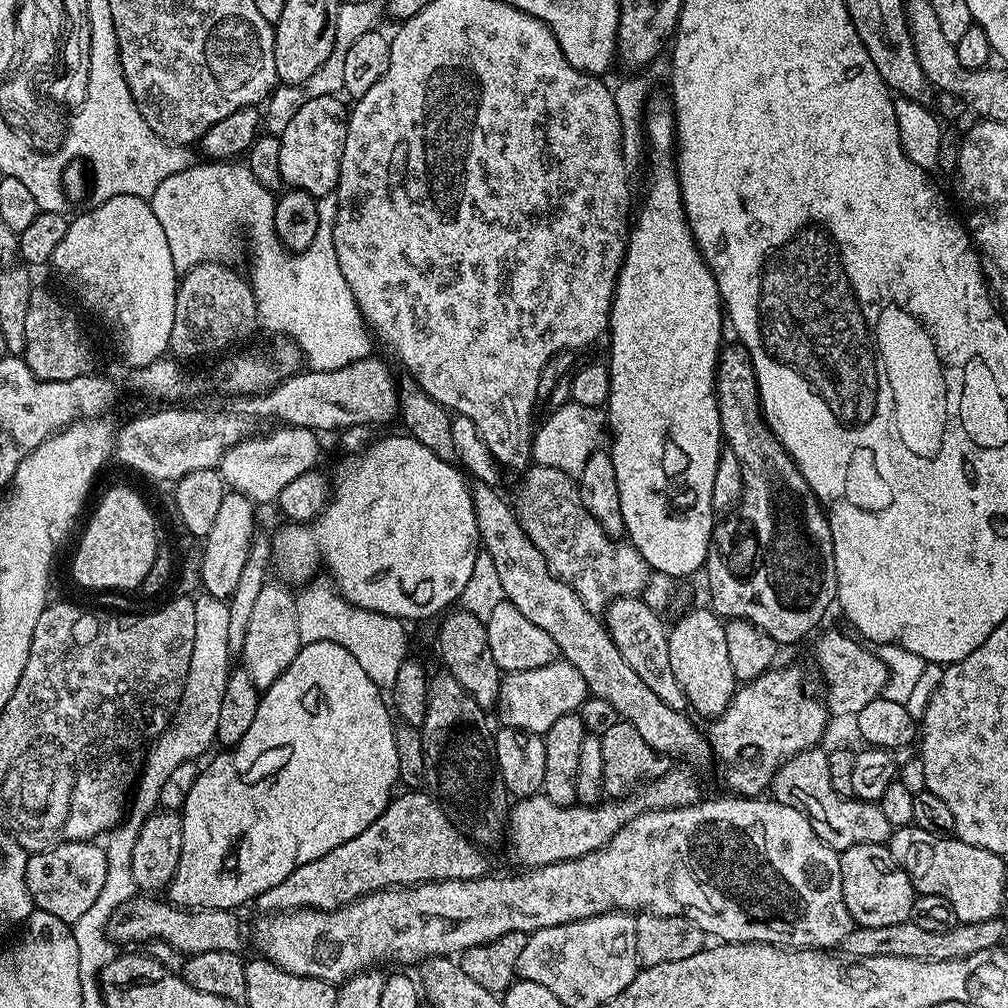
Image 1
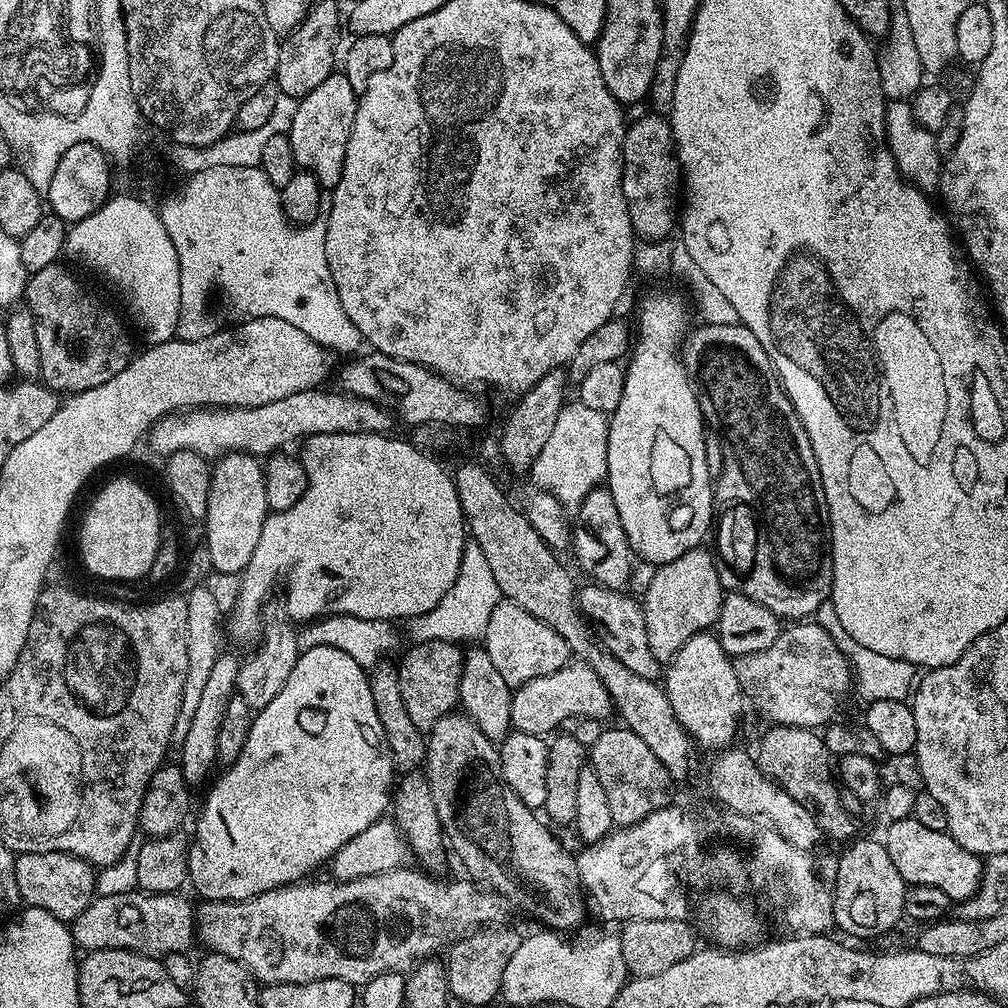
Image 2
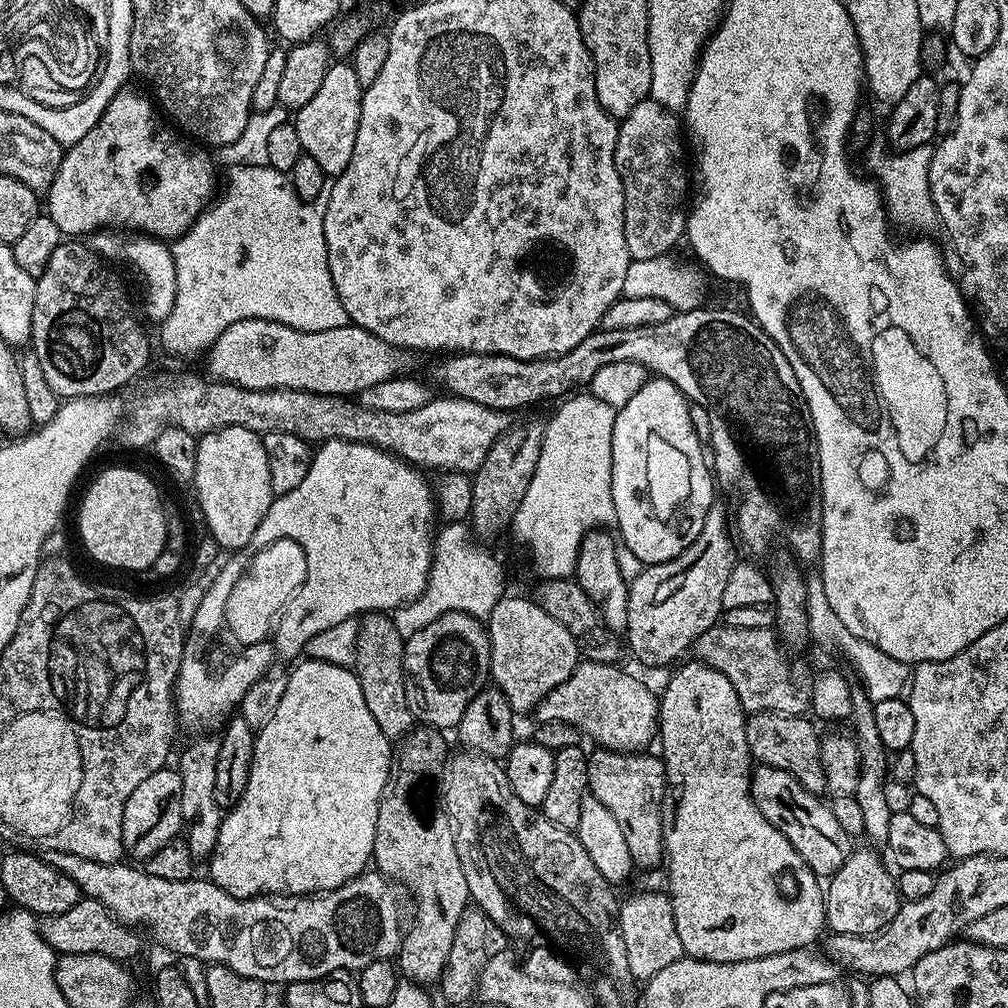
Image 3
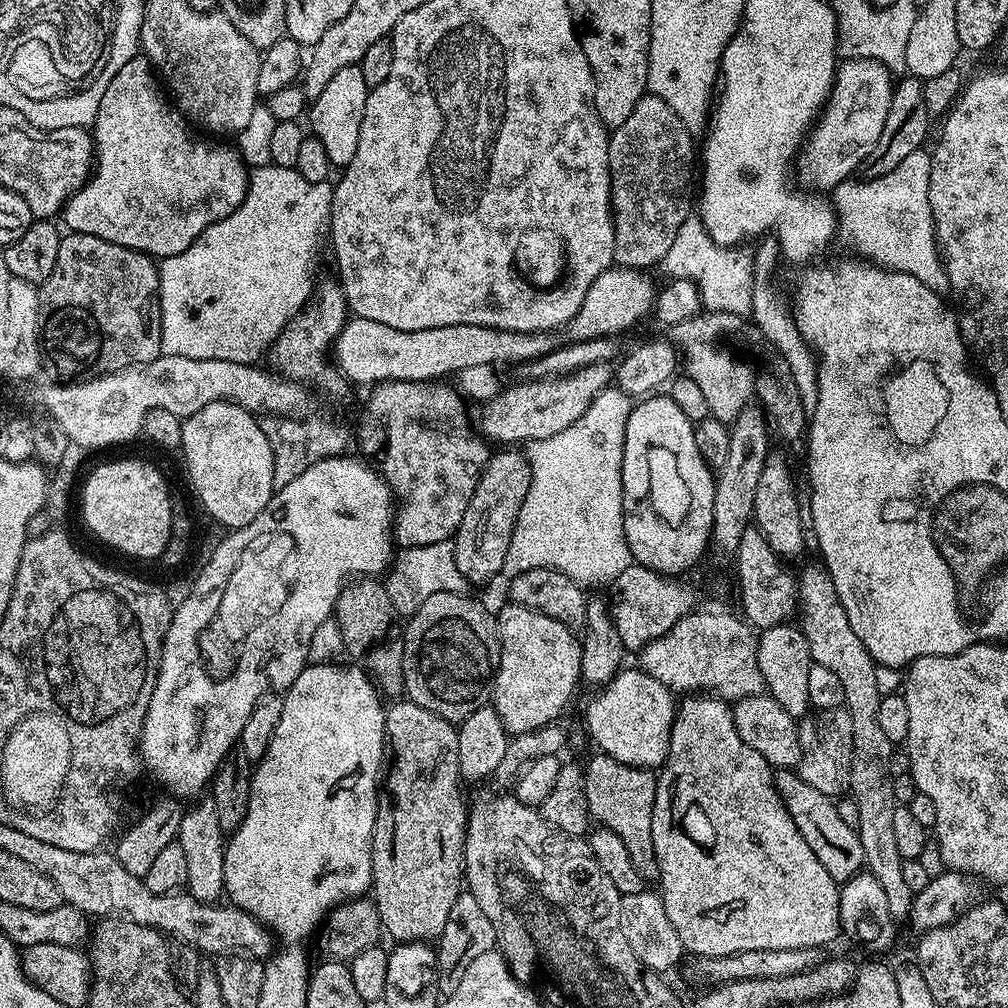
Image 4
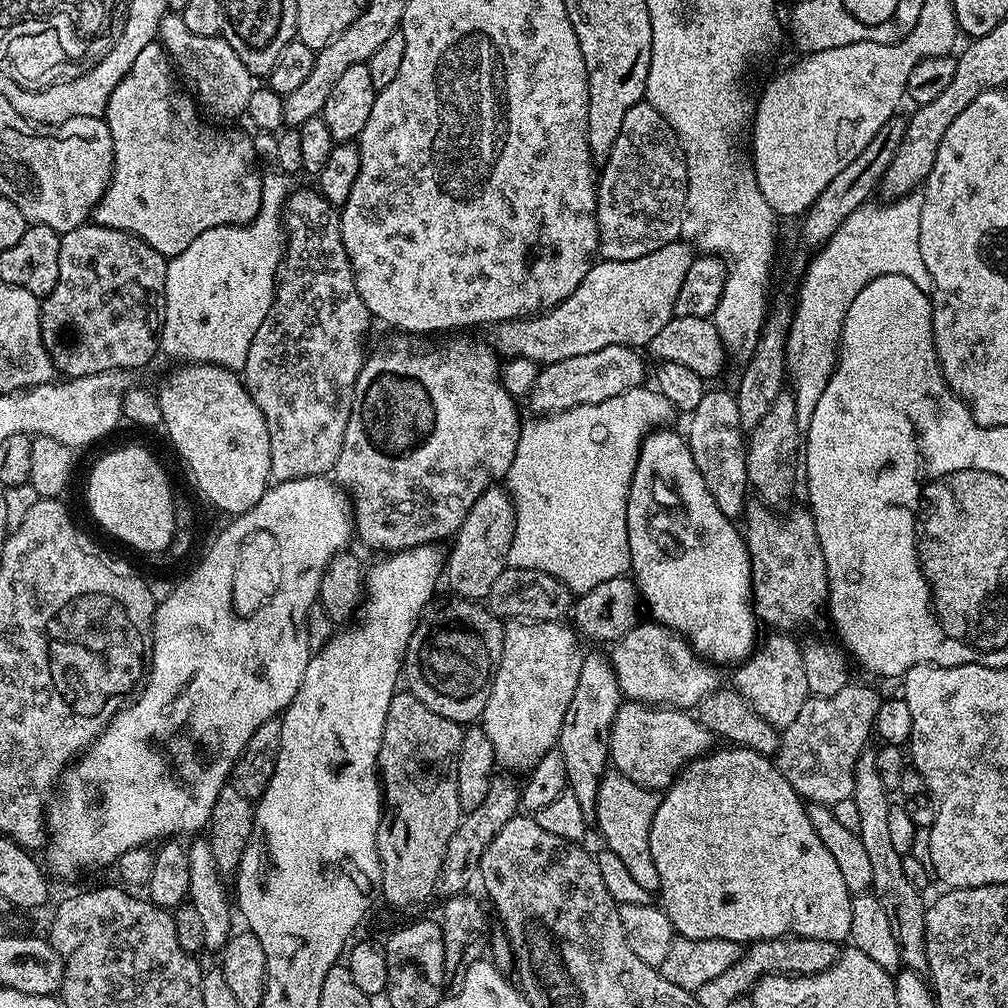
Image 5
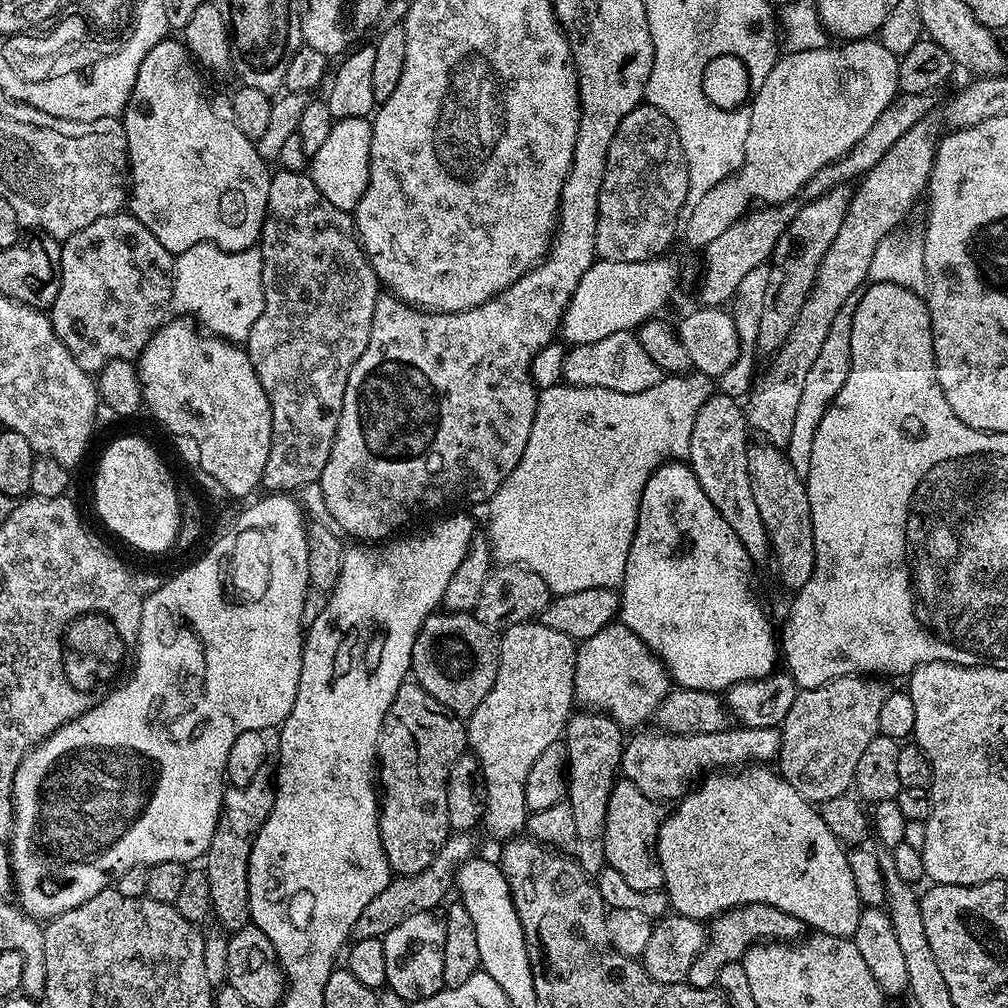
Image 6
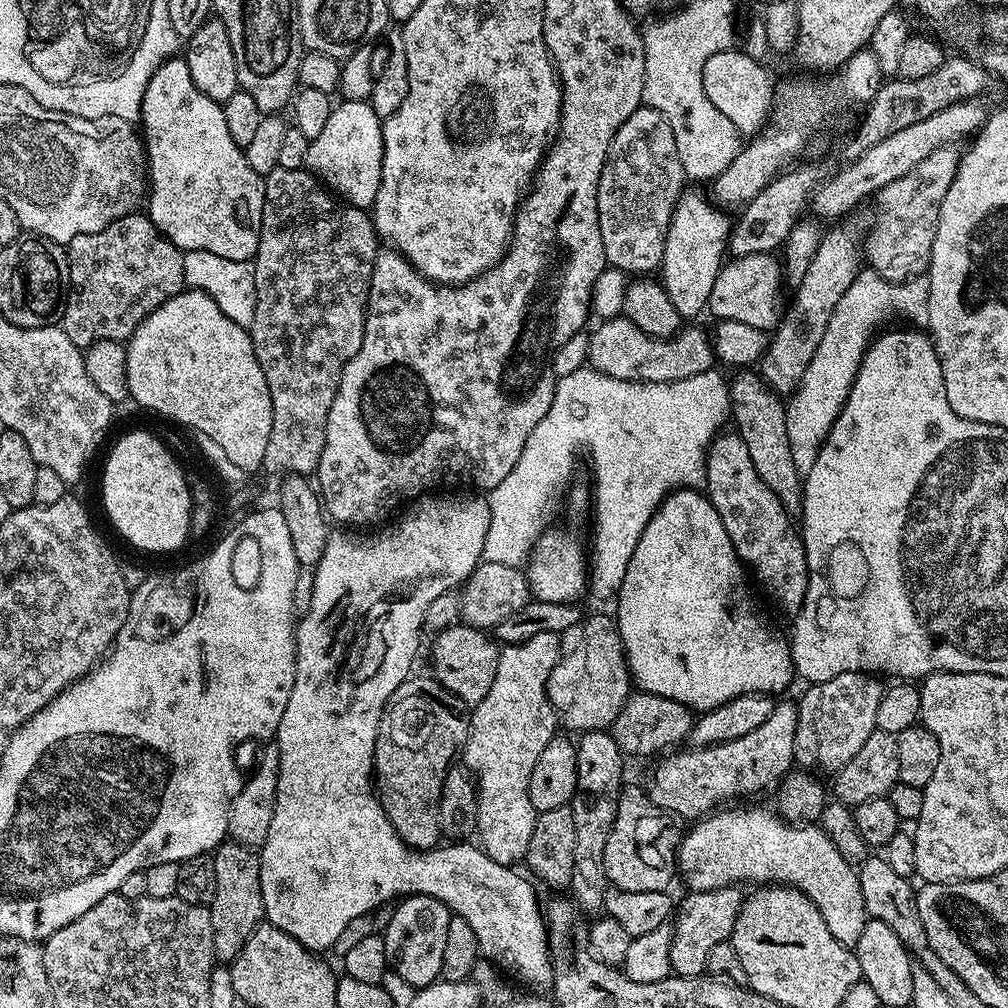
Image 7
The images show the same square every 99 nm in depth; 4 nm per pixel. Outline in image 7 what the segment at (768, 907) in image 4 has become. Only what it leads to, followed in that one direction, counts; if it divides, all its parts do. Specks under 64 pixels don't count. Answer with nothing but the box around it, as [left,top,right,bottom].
[678,806,869,946]

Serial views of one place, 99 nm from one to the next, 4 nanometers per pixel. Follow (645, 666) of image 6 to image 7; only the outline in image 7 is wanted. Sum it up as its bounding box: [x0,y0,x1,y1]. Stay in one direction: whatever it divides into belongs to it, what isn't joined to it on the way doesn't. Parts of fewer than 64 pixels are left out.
[548,615,634,734]

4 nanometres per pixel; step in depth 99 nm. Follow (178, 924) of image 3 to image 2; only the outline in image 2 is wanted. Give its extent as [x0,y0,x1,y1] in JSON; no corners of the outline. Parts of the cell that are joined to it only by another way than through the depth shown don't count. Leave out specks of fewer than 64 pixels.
[196,866,510,986]

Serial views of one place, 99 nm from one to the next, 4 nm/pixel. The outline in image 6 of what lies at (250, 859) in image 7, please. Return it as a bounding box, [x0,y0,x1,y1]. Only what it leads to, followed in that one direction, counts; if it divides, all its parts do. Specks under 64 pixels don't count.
[206,811,254,934]

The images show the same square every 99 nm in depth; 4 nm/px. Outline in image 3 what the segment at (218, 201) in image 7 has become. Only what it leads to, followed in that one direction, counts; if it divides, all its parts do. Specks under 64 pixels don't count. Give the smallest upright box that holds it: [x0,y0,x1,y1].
[46,90,218,242]

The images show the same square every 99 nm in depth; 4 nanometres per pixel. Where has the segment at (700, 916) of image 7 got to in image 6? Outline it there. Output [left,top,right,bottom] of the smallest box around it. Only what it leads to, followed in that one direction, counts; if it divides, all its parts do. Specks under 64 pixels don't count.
[687,904,806,988]

